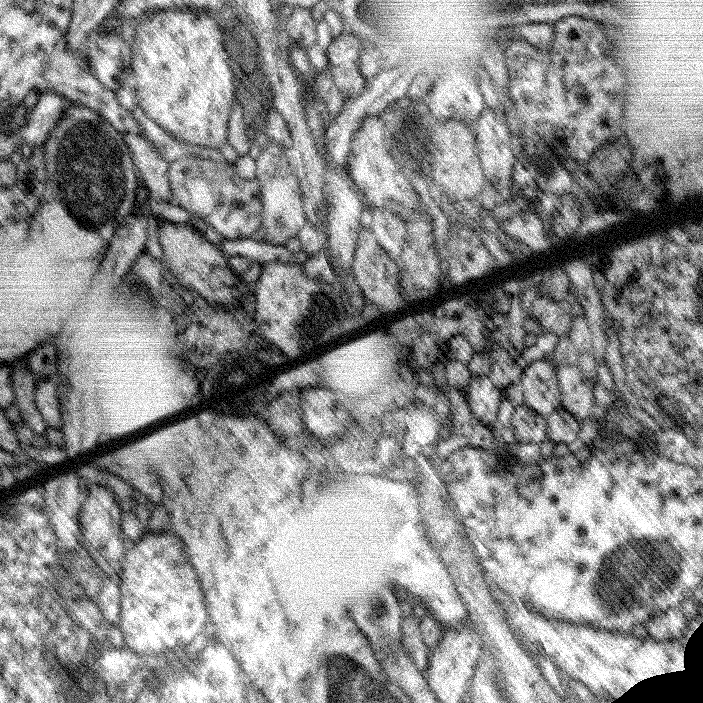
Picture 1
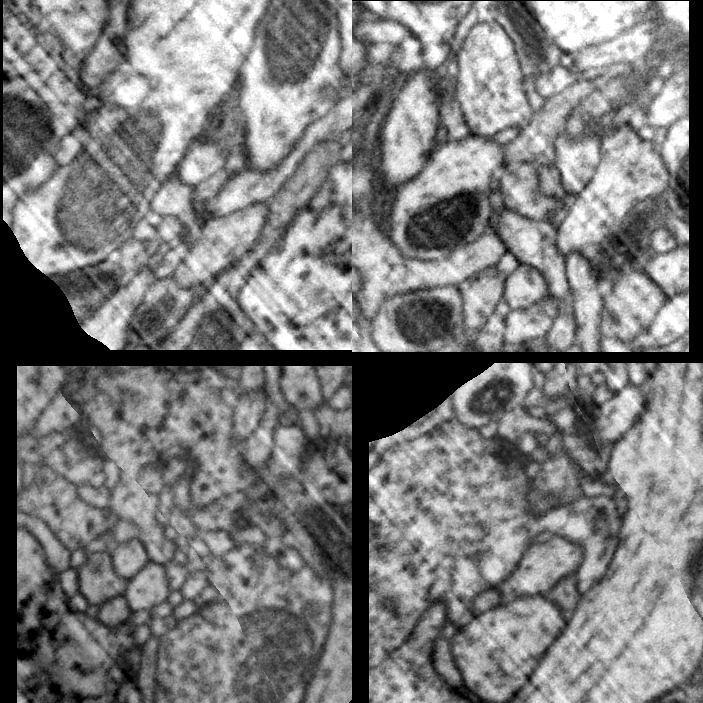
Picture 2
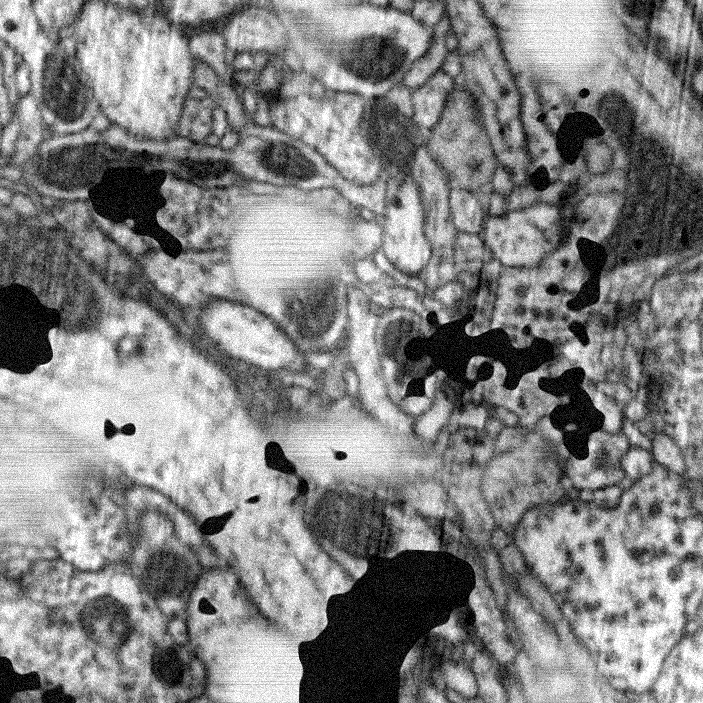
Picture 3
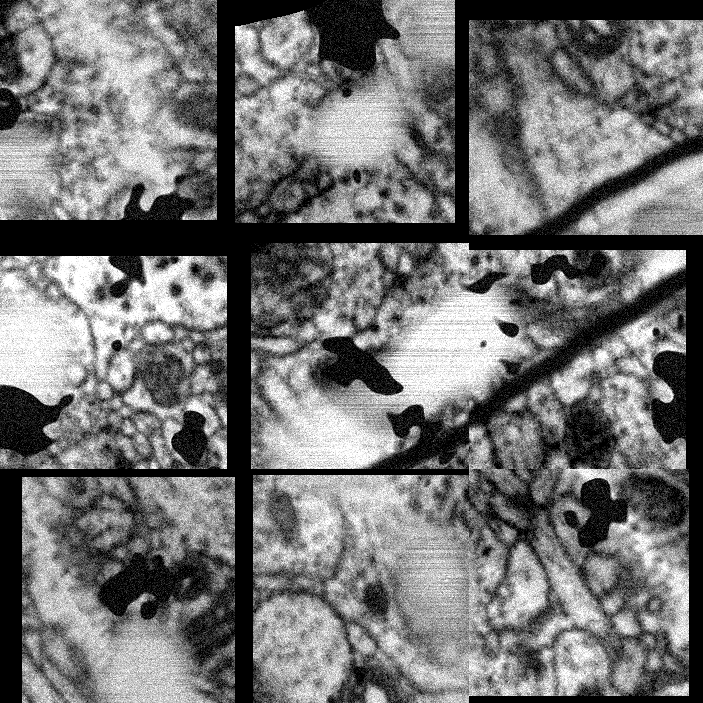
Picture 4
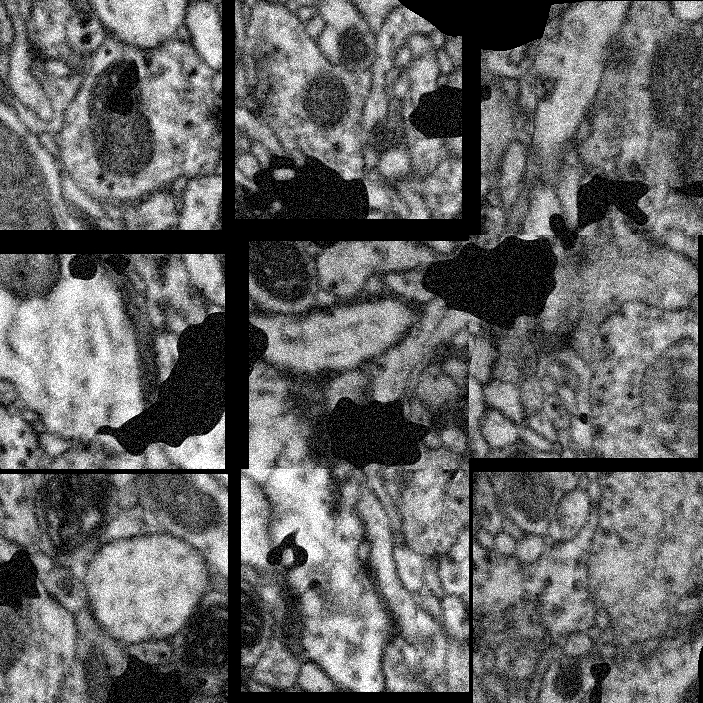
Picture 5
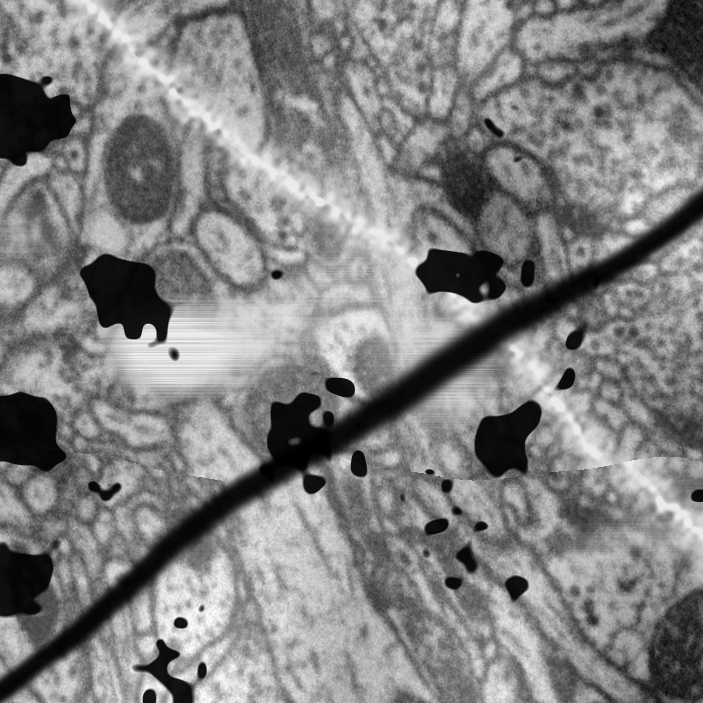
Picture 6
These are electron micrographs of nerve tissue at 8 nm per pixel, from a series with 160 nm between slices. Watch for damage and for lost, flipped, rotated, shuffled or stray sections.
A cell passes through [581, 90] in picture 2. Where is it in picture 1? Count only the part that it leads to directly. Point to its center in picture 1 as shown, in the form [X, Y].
[283, 213]

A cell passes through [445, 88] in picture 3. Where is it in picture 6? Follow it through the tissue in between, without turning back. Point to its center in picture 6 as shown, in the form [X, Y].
[516, 173]

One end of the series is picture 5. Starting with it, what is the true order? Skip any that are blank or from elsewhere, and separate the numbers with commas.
5, 4, 3, 2, 1, 6

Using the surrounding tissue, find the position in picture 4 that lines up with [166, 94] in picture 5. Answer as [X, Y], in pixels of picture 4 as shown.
[108, 175]

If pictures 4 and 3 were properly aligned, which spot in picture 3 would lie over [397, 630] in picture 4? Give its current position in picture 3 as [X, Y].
[146, 631]

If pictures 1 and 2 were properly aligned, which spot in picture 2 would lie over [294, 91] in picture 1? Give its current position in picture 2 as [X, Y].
[587, 143]

